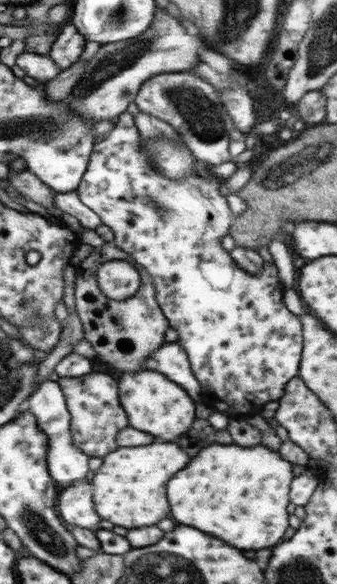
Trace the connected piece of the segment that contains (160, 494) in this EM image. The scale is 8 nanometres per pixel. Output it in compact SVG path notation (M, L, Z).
M153 443L141 447L119 447L104 458L103 467L93 477L97 487L97 513L127 529L157 525L171 515L167 501L167 483L183 469L189 457L175 443Z

